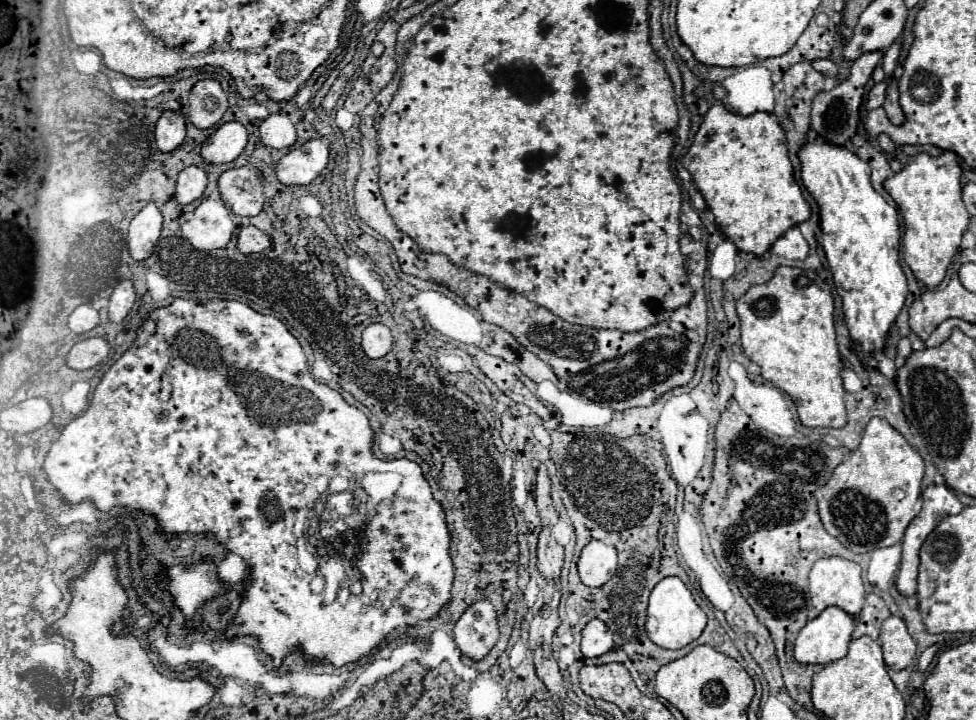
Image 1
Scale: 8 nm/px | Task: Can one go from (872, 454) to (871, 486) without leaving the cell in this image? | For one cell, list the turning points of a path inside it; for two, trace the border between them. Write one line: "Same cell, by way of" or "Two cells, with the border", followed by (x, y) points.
Same cell, by way of (872, 486)

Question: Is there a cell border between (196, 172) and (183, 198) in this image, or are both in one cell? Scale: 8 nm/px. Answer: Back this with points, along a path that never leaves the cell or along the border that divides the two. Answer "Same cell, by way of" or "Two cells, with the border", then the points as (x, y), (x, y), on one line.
Same cell, by way of (190, 185)

